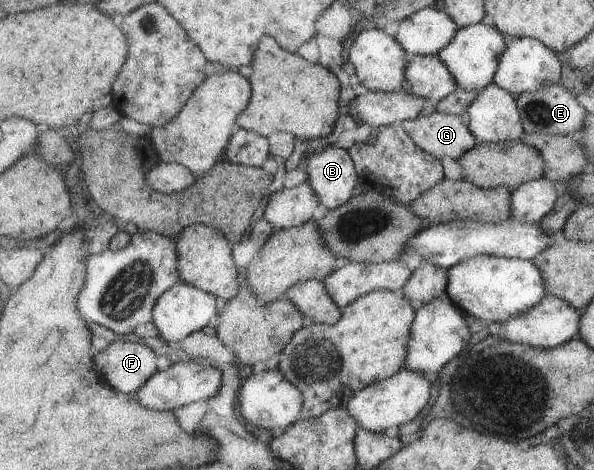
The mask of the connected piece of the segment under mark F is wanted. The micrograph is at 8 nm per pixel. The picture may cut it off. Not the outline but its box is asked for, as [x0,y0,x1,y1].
[94,340,157,395]

